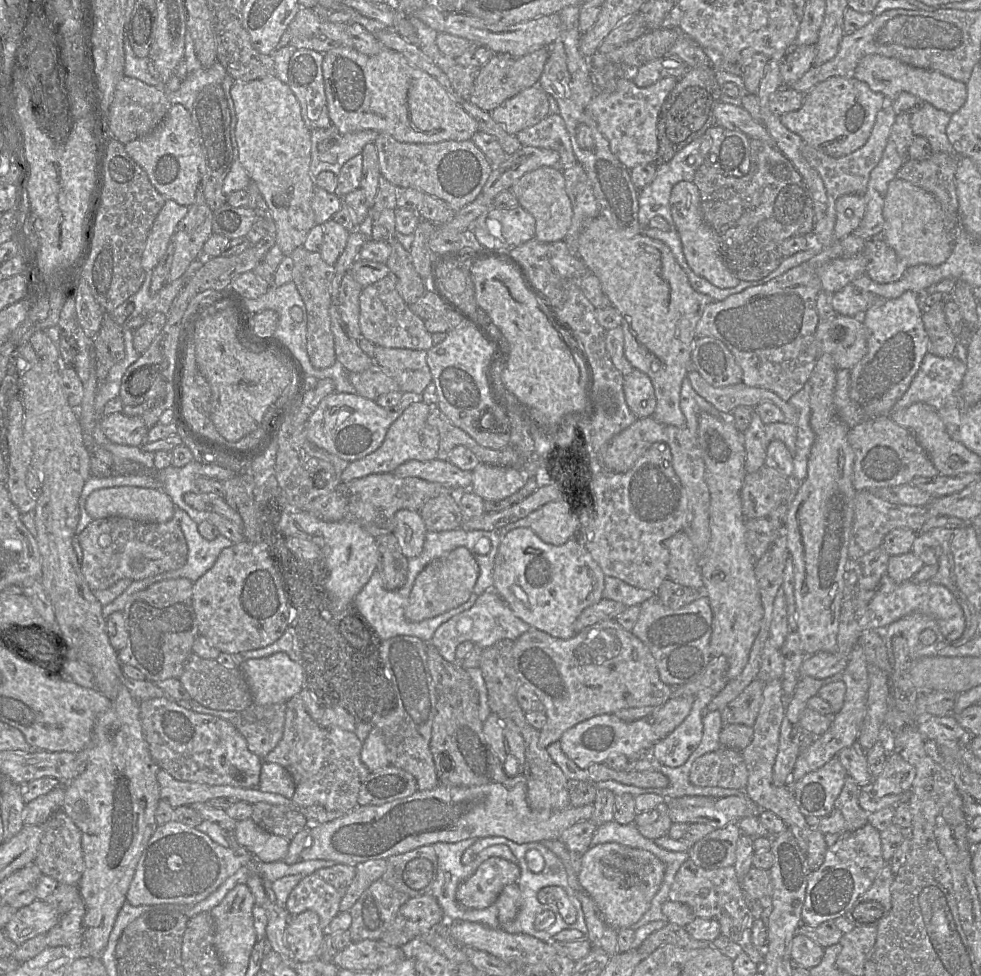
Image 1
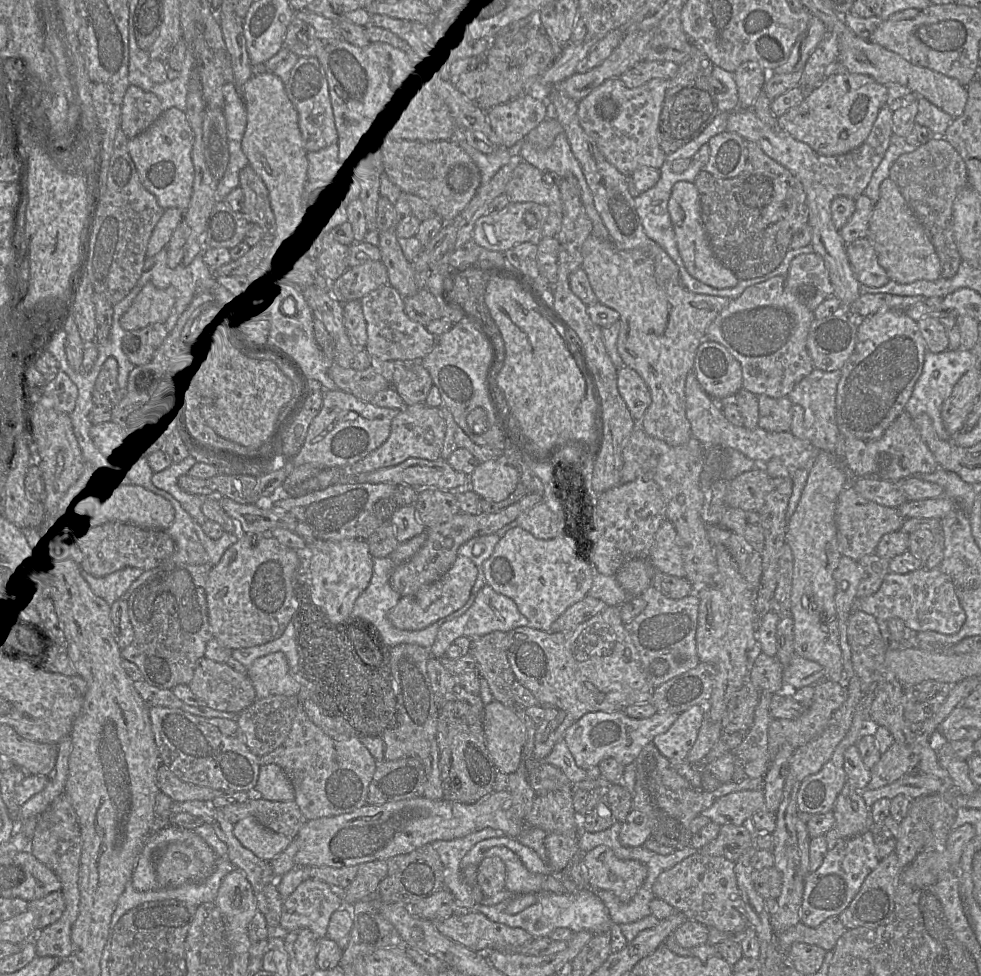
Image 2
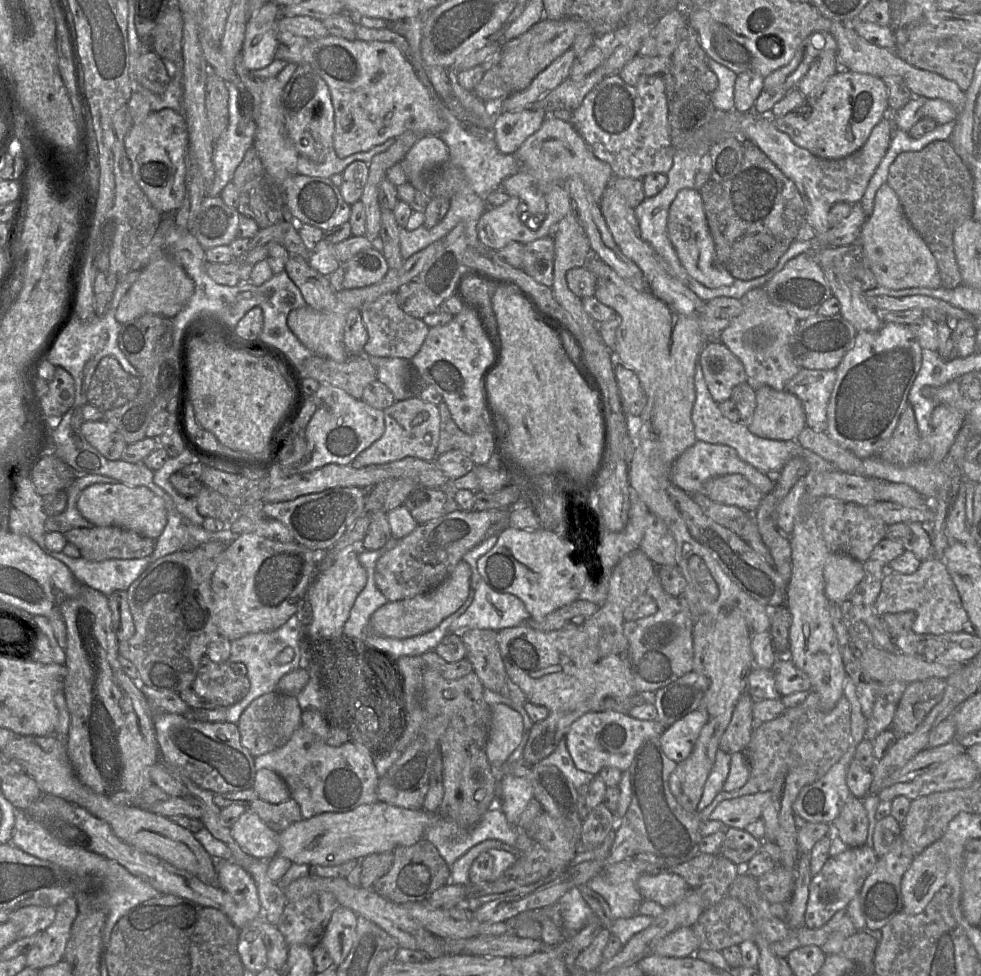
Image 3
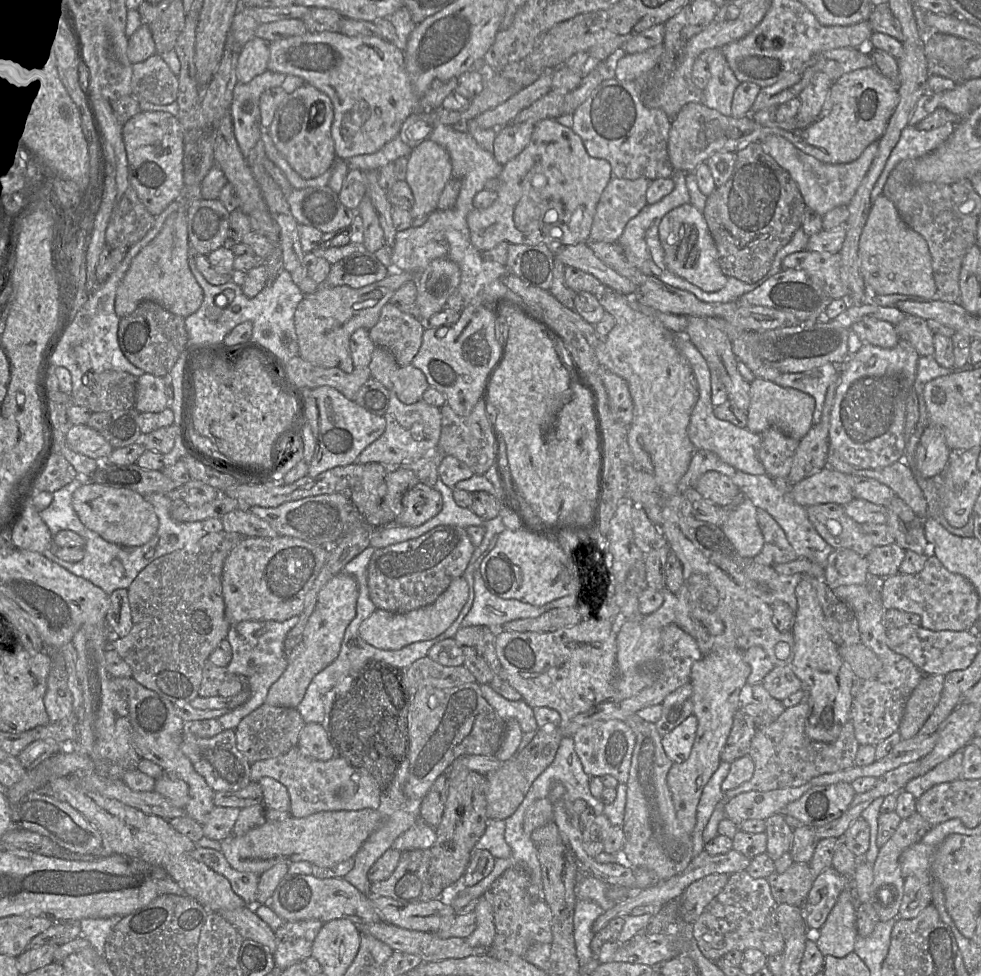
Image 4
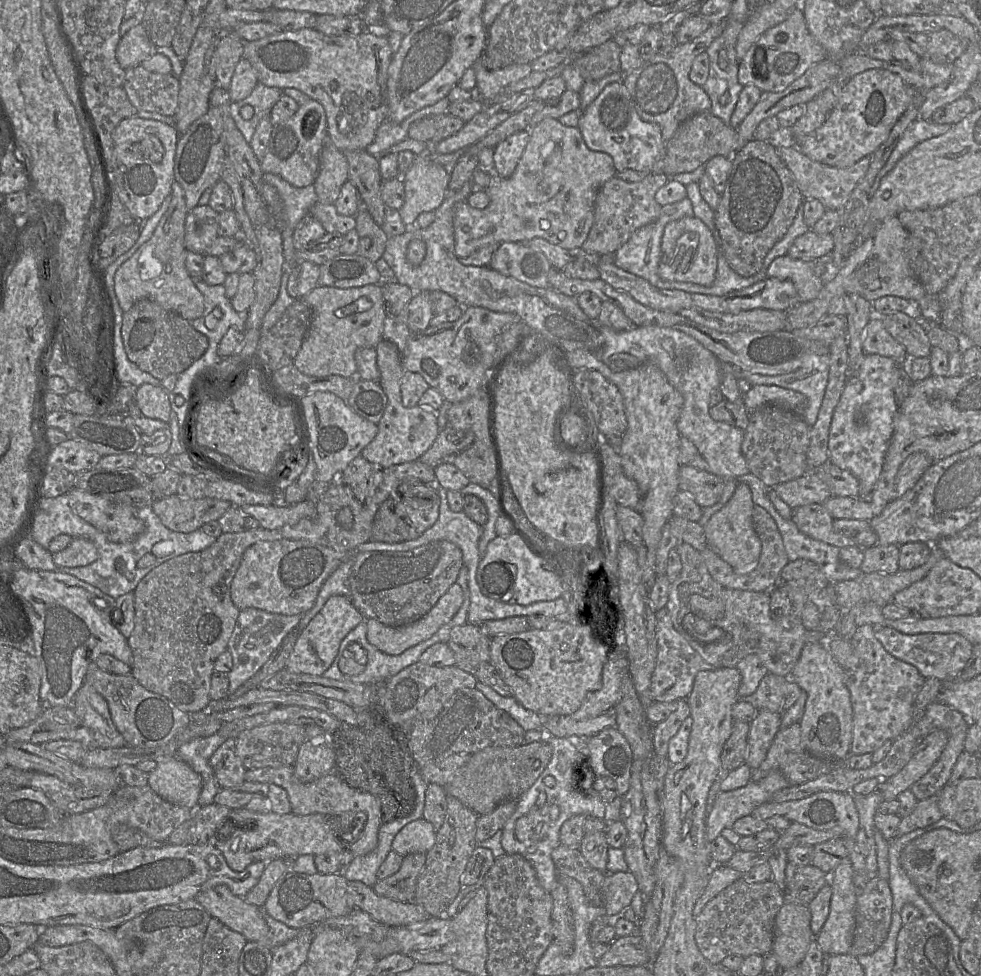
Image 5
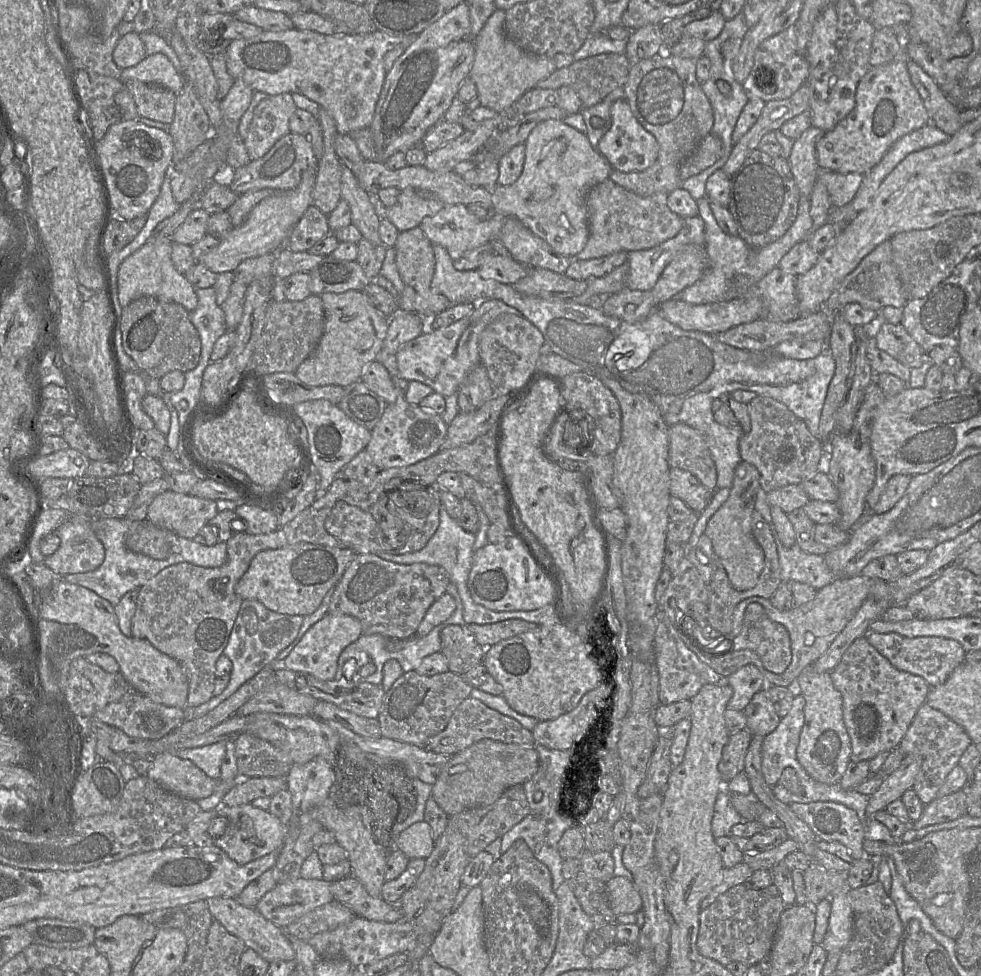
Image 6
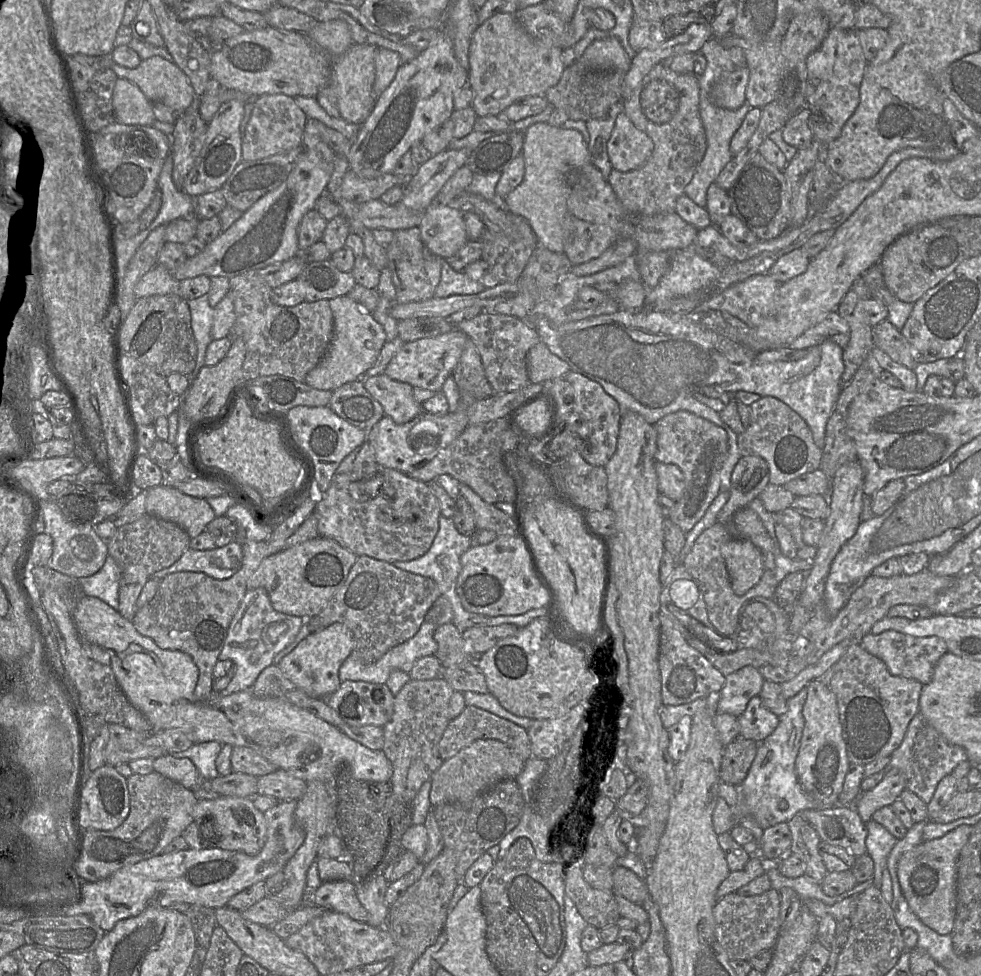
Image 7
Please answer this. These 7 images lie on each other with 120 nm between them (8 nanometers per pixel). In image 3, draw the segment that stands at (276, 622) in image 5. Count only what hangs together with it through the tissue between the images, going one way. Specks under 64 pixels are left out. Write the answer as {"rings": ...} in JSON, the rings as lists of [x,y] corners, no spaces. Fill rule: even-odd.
{"rings":[[[306,596],[302,602],[301,608],[298,612],[291,616],[286,623],[278,629],[271,632],[259,632],[247,634],[239,639],[231,641],[231,655],[228,662],[241,662],[247,668],[247,678],[250,682],[250,688],[247,695],[239,702],[229,706],[226,710],[226,721],[237,724],[243,711],[256,698],[276,690],[278,681],[282,676],[301,667],[309,668],[306,663],[306,658],[301,650],[302,648],[302,634],[304,628],[310,629],[311,624],[311,608],[306,601]],[[286,648],[291,648],[294,652],[293,658],[289,663],[278,665],[276,663],[276,656]]]}

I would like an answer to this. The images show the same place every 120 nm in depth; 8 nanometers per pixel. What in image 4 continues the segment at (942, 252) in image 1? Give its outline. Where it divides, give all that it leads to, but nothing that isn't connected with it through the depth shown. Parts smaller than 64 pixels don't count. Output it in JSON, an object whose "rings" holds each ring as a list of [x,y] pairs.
{"rings":[[[884,194],[873,202],[859,241],[859,270],[870,291],[879,295],[915,295],[935,298],[932,260],[926,240],[909,228]]]}

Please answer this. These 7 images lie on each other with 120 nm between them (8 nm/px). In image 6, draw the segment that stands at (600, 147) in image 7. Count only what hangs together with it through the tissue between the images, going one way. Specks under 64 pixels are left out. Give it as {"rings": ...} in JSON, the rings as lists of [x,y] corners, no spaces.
{"rings":[[[619,87],[608,94],[600,103],[583,108],[580,113],[586,125],[587,138],[597,150],[600,139],[611,127],[611,106],[617,99],[624,99],[624,87]]]}

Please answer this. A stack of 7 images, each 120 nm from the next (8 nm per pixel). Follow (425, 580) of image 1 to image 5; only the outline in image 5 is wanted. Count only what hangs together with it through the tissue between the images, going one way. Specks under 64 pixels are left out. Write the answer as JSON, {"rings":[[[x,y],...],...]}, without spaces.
{"rings":[[[454,583],[448,591],[440,597],[431,610],[420,619],[403,626],[387,626],[378,620],[368,619],[367,621],[367,640],[378,650],[388,655],[399,655],[405,650],[432,637],[442,626],[449,623],[459,611],[464,601],[461,586]]]}

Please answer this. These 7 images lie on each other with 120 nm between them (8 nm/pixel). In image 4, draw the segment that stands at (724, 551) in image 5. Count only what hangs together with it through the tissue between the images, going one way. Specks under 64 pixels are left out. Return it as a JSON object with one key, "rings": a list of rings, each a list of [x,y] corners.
{"rings":[[[744,497],[721,526],[736,552],[743,558],[754,558],[764,545],[757,521],[757,508]]]}

